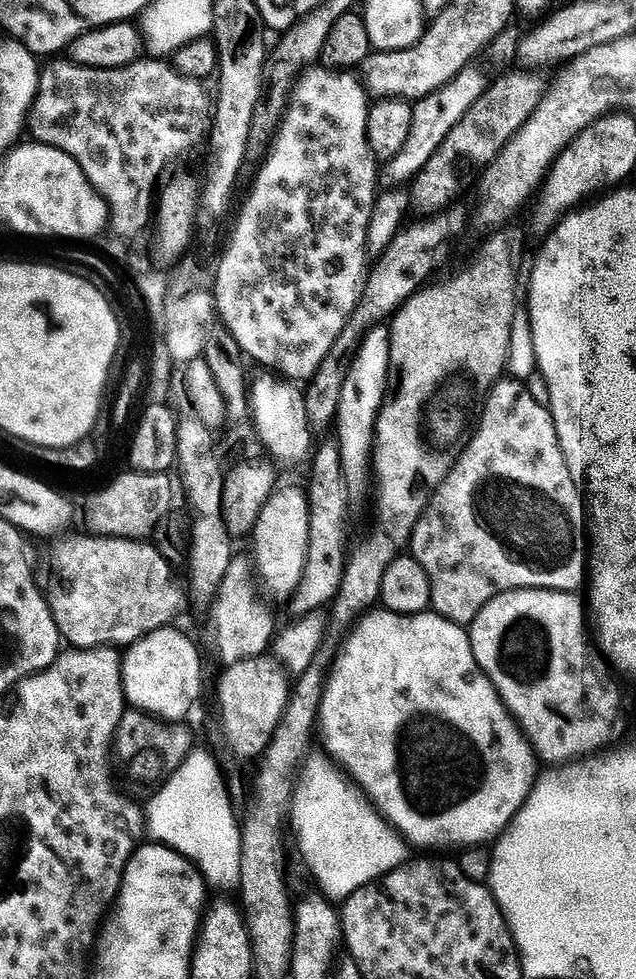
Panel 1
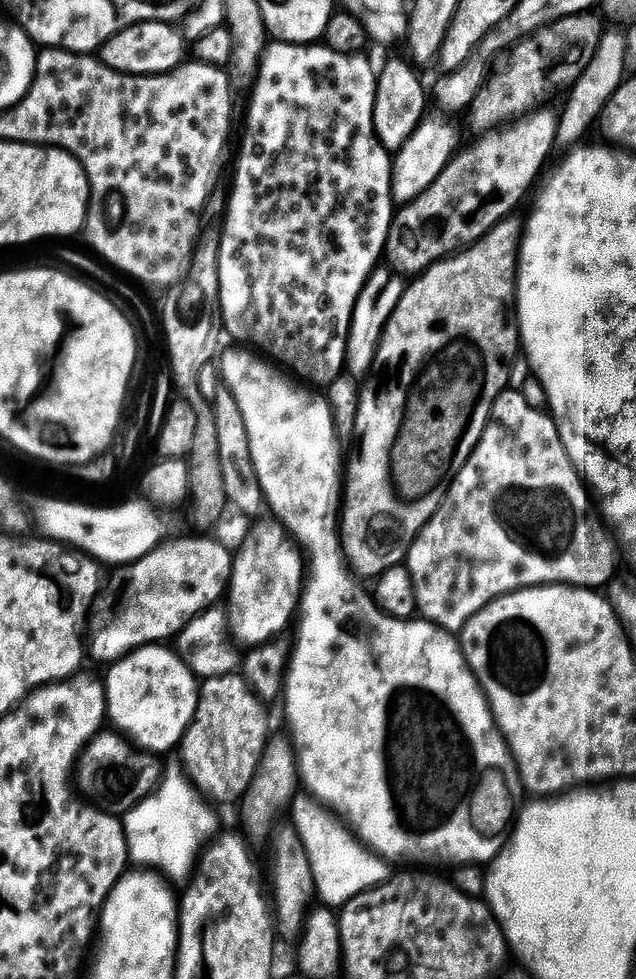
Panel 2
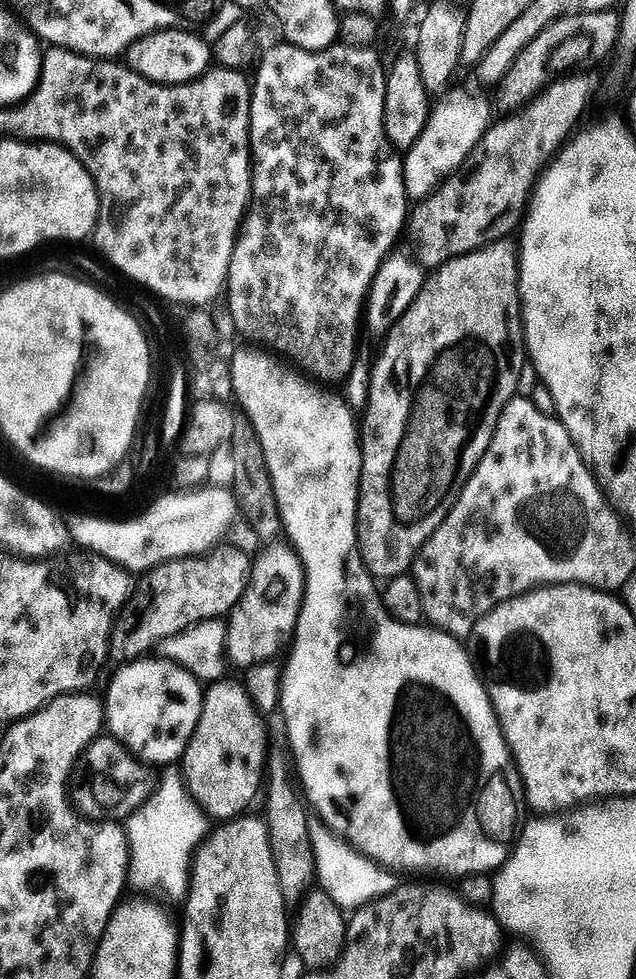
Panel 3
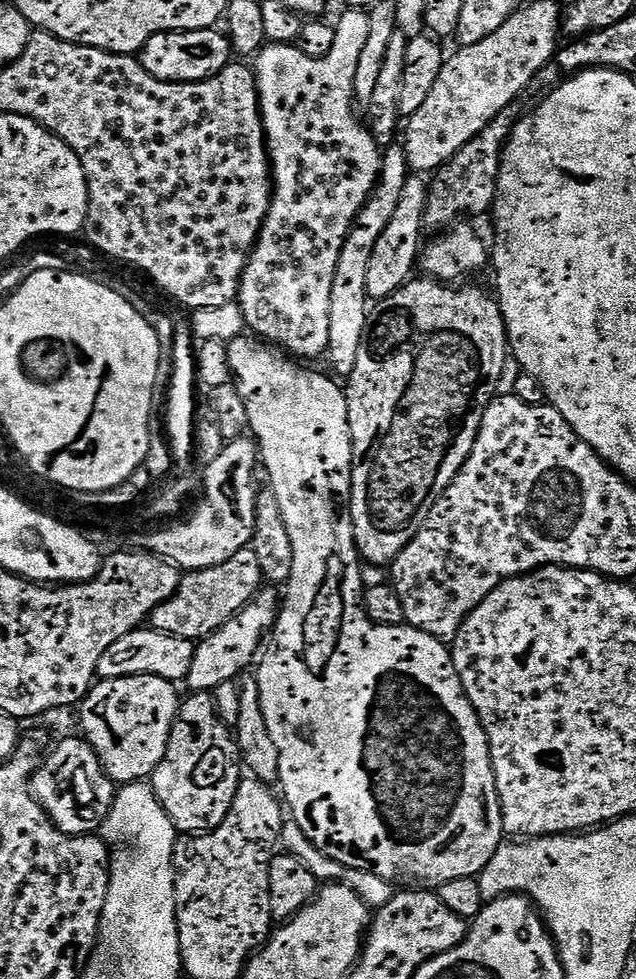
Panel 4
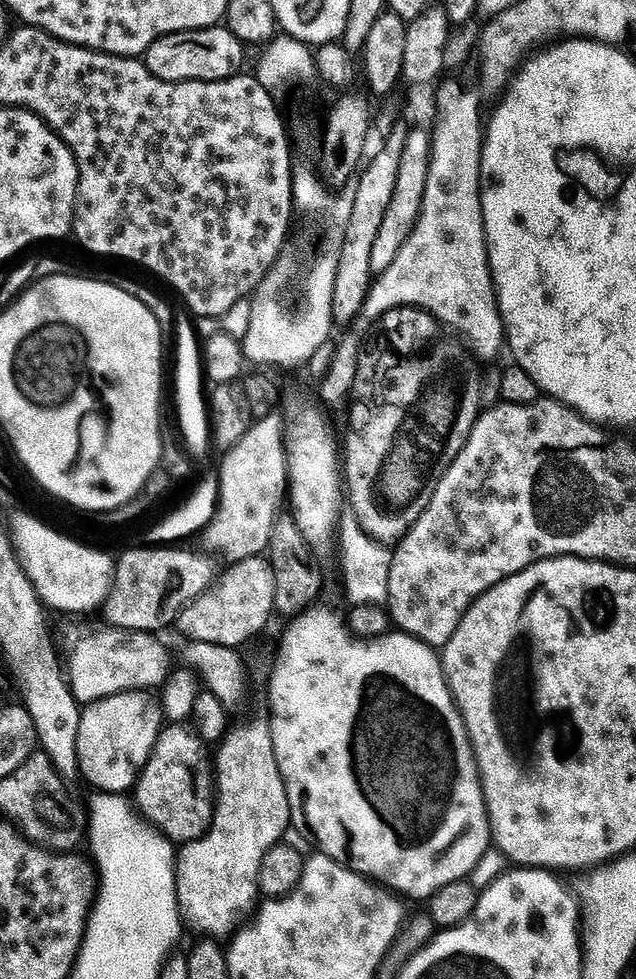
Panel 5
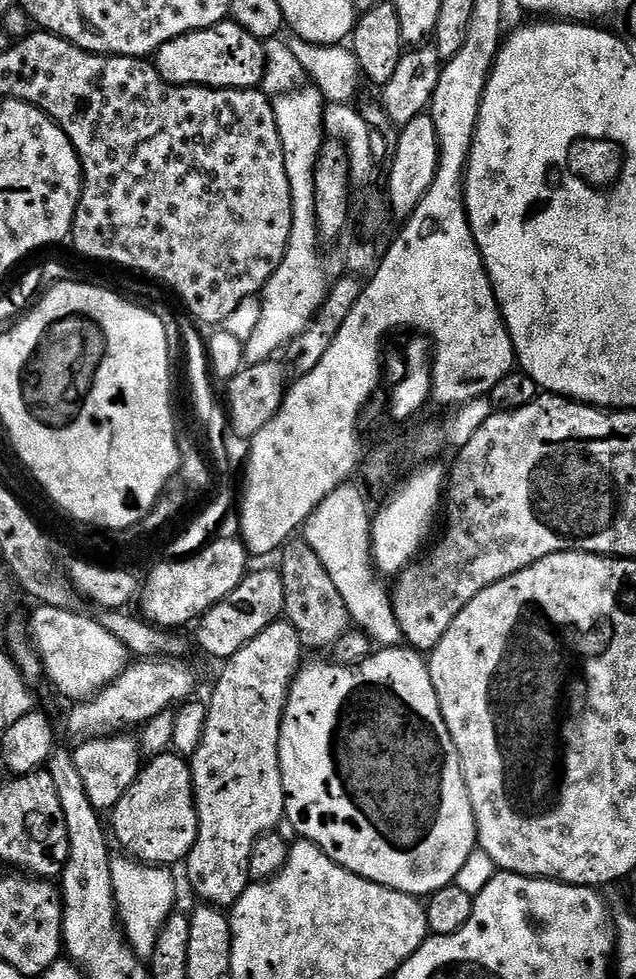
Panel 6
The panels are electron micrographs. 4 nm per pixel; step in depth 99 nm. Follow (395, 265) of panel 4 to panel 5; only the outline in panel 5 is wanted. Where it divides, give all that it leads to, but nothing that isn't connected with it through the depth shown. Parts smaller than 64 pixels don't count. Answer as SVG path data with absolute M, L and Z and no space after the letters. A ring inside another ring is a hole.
M411 129L392 202L382 220L382 228L376 236L372 254L370 256L370 271L373 275L383 275L400 253L402 246L413 233L414 226L421 216L422 202L425 198L426 178L429 176L429 162L431 160L431 135L424 129Z

